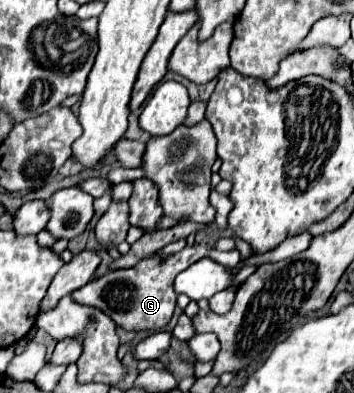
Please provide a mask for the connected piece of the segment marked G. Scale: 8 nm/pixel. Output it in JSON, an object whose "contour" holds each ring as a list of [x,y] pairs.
{"contour":[[[195,243],[193,247],[185,247],[183,251],[173,253],[173,255],[161,255],[161,253],[149,255],[143,261],[139,261],[135,267],[109,271],[103,277],[89,281],[79,291],[73,291],[71,297],[81,305],[101,309],[115,321],[117,327],[123,327],[125,331],[135,331],[135,333],[161,331],[163,327],[167,327],[167,323],[173,317],[173,311],[177,305],[173,281],[183,269],[187,269],[189,265],[193,265],[195,261],[199,261],[203,257],[211,257],[213,261],[217,261],[221,265],[235,267],[235,265],[227,263],[227,255],[207,255],[209,249],[211,247],[207,247],[205,243]]]}

